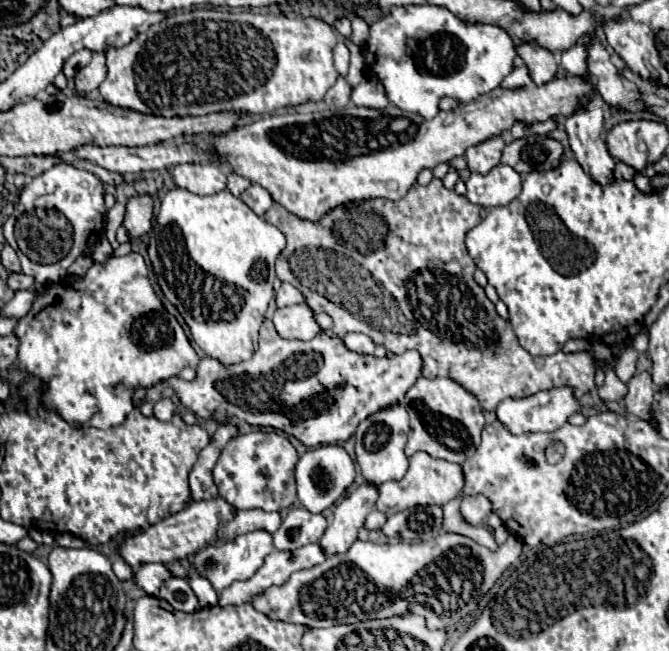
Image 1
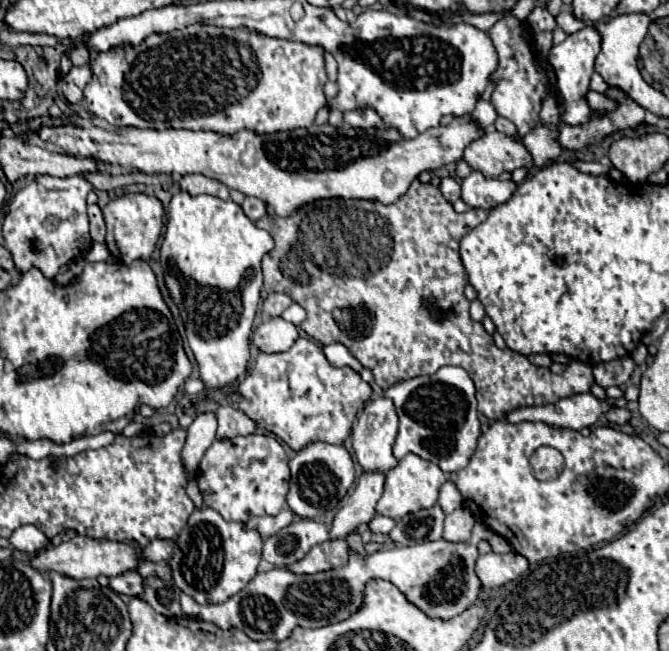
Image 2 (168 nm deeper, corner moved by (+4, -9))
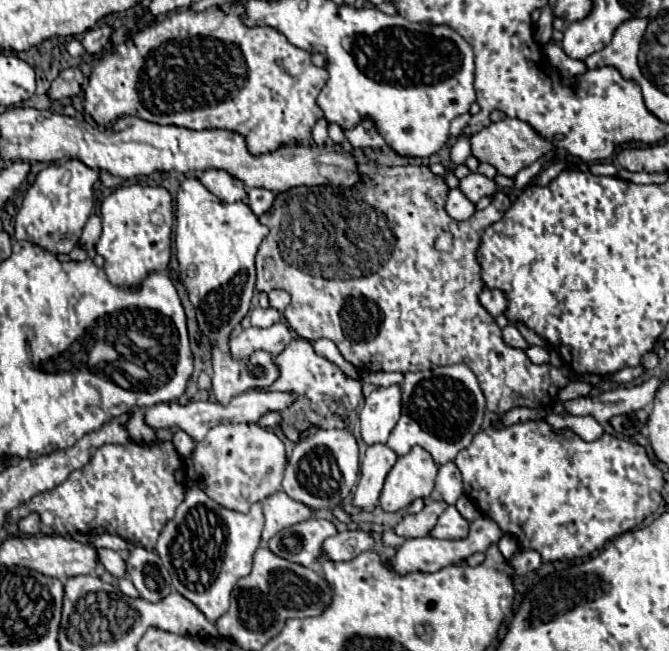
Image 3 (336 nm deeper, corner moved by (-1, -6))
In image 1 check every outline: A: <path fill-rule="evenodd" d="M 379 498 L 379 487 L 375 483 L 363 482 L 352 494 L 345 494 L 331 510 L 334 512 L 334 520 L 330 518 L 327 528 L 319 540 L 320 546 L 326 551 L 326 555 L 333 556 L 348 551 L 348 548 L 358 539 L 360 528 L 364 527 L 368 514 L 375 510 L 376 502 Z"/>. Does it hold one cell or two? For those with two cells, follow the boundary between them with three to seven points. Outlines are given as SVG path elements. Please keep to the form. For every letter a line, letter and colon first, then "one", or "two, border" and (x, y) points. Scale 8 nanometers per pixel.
A: one

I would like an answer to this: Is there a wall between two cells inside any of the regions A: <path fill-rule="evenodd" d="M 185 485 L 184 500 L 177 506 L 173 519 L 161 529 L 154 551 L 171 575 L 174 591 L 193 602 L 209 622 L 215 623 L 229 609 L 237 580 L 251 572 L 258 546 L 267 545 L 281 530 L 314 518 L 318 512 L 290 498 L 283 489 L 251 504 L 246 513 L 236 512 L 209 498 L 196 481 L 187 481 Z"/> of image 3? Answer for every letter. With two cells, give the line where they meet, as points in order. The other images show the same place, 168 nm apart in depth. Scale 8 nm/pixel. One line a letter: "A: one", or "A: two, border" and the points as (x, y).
A: two, border (262, 501), (263, 526), (260, 533), (262, 544)

